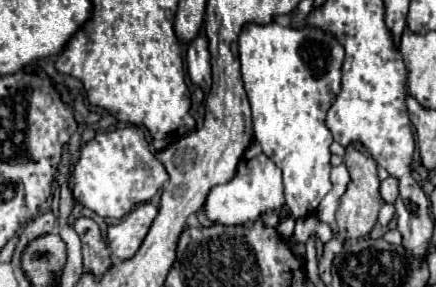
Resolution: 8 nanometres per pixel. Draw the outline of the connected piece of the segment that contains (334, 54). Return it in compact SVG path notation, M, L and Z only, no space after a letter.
M277 22L269 24L245 24L239 34L239 58L241 76L245 82L245 92L253 110L253 132L255 140L263 152L283 170L285 184L285 205L291 216L297 220L311 216L321 198L331 190L331 152L329 146L333 136L325 124L325 114L333 104L333 98L341 92L341 62L345 58L343 46L333 38L333 34L305 24L303 28L281 26Z

